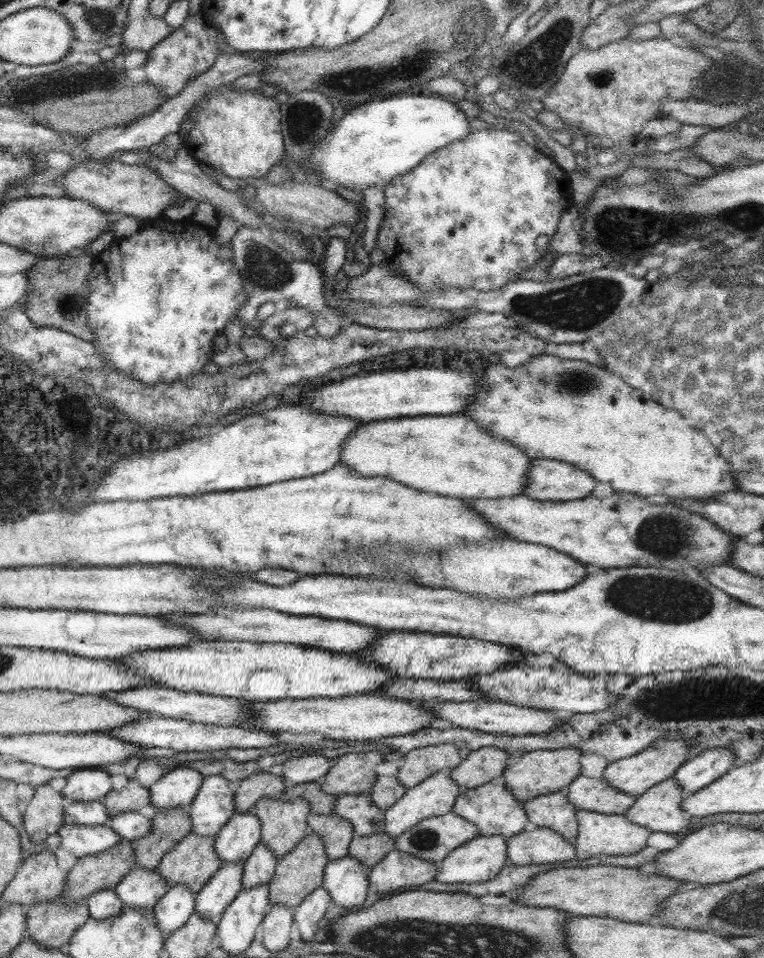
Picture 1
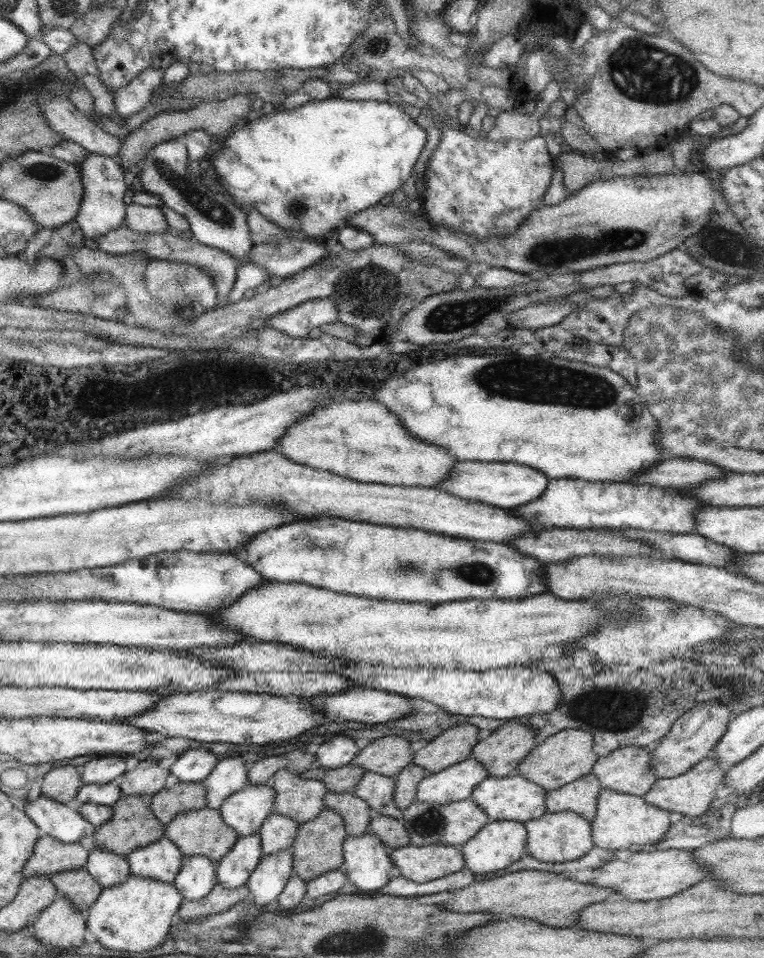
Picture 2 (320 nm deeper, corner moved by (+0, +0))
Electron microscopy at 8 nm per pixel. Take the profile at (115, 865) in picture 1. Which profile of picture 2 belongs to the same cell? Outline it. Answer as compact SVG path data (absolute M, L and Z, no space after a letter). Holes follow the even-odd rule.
M122 795L121 799L112 806L113 815L110 820L101 824L94 832L95 847L109 850L111 853L128 856L134 849L149 845L165 834L165 827L154 816L149 807L149 800L140 795Z

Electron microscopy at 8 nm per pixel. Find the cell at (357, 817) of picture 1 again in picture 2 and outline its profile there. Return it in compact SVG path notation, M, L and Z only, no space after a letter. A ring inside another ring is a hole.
M365 773L353 793L366 801L373 815L386 815L402 822L403 812L394 800L394 778L382 774Z

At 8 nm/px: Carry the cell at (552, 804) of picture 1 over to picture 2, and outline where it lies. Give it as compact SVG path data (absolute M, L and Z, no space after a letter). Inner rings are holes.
M592 773L584 775L556 790L547 791L546 810L548 813L572 811L592 822L597 813L598 795L602 789L603 786Z

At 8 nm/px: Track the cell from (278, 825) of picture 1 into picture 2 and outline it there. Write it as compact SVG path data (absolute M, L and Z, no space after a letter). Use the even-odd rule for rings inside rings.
M280 769L273 775L270 785L275 790L274 812L293 818L298 824L314 820L325 808L324 795L328 790L320 780L306 780L288 769Z

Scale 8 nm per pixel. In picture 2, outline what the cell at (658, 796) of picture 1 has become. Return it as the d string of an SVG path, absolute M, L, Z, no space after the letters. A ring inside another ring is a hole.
M710 755L684 774L657 779L643 797L648 804L657 809L667 810L669 813L685 814L687 817L694 818L703 815L708 810L711 802L716 798L716 791L723 785L723 780L725 780L725 772L722 772L722 768L718 766L717 758Z

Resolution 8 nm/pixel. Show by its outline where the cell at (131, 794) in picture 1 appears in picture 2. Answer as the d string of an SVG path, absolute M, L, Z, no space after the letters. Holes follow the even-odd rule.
M145 757L134 770L122 774L115 783L121 788L123 795L140 795L149 799L166 788L166 780L170 775L169 770L164 770L156 759Z

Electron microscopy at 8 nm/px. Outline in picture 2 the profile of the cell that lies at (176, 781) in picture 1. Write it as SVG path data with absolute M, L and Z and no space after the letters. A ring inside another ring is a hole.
M188 749L177 757L169 772L179 782L203 783L212 773L217 761L216 755L208 749Z

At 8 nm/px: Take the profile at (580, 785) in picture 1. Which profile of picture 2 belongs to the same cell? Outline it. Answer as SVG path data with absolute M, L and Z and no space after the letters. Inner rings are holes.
M638 745L622 747L621 749L610 751L607 756L599 757L590 773L595 776L603 788L643 797L658 779L652 772L652 768L650 768L652 757L652 751L647 751Z

